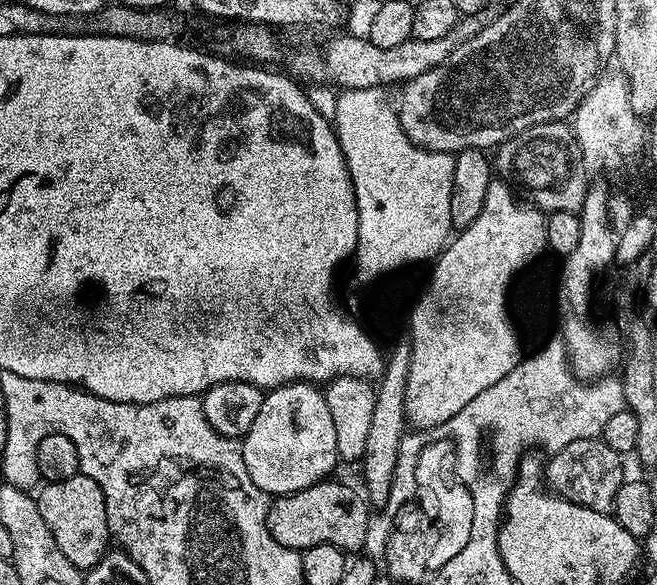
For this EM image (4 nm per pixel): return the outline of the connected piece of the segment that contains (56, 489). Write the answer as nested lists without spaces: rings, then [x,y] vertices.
[[[81,474],[74,478],[66,478],[62,482],[45,483],[35,493],[35,497],[38,511],[42,513],[46,526],[50,526],[54,542],[58,542],[58,550],[62,550],[62,554],[66,554],[66,558],[70,558],[70,562],[74,562],[76,568],[95,568],[110,548],[106,498],[102,494],[101,486],[92,478]]]

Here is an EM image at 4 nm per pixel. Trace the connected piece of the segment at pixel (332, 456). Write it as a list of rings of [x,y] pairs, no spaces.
[[[312,382],[283,384],[281,388],[271,389],[242,445],[250,478],[272,498],[286,497],[314,486],[331,477],[332,467],[338,464],[334,418],[330,416],[323,391]]]

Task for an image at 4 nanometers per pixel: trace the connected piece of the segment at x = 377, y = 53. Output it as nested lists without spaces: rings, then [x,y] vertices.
[[[464,18],[456,25],[454,35],[433,40],[409,38],[398,46],[390,46],[390,50],[374,46],[363,35],[340,36],[337,40],[330,41],[321,52],[316,48],[300,48],[297,52],[290,53],[285,58],[283,67],[297,81],[312,80],[308,82],[316,86],[335,86],[340,90],[389,86],[388,84],[394,84],[398,80],[407,82],[448,59],[448,55],[456,49],[458,41],[468,40],[480,31],[482,24],[478,21],[476,18]]]

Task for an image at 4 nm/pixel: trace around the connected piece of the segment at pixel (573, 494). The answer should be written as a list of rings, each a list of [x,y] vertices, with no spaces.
[[[582,438],[562,446],[562,450],[551,453],[546,464],[546,484],[553,493],[572,503],[584,504],[590,510],[611,513],[616,506],[616,495],[624,485],[626,473],[621,453],[610,450],[603,438]]]

